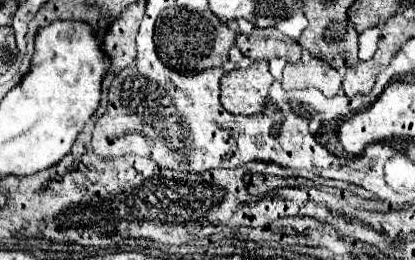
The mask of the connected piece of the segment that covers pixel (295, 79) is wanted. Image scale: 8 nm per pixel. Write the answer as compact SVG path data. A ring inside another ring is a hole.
M304 57L298 65L284 67L282 87L290 89L318 89L326 97L334 97L342 87L342 77L334 67L326 65L326 61L316 57Z

